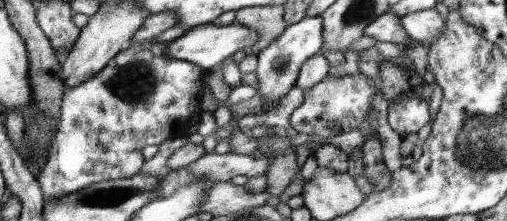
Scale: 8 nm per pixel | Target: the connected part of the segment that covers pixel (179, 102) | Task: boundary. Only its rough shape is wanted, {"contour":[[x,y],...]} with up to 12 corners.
{"contour":[[152,39],[64,91],[44,200],[136,176],[203,70]]}

